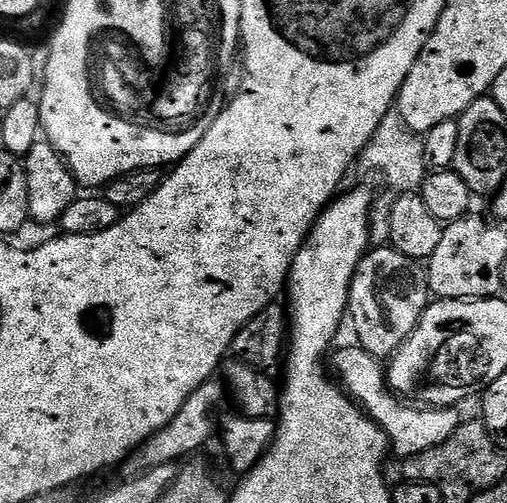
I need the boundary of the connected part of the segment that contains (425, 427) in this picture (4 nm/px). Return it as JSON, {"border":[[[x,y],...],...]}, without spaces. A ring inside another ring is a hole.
{"border":[[[351,343],[345,349],[337,348],[336,373],[339,384],[343,386],[349,397],[382,427],[388,436],[391,452],[397,458],[413,457],[430,447],[438,447],[458,431],[462,423],[460,409],[456,407],[417,407],[412,403],[405,403],[388,388],[385,366],[381,358],[370,355],[358,343]]]}

